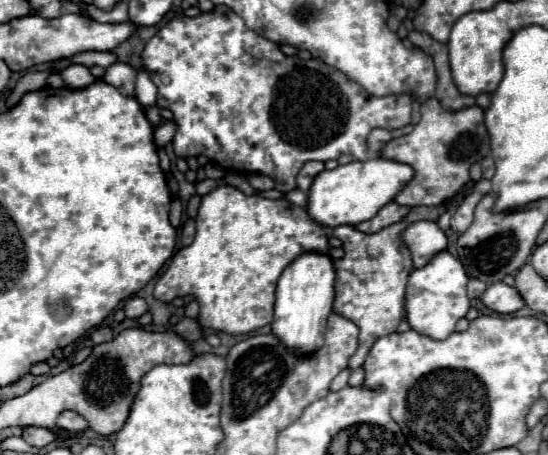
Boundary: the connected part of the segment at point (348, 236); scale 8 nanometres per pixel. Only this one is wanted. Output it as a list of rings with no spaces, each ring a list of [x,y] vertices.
[[[445,201],[435,207],[413,207],[399,223],[393,223],[377,233],[361,233],[351,225],[335,227],[331,235],[343,241],[345,255],[333,261],[335,269],[335,303],[333,311],[347,317],[359,327],[359,349],[349,359],[349,367],[361,367],[367,351],[375,343],[375,339],[389,335],[397,329],[403,319],[403,299],[405,299],[405,285],[409,273],[413,271],[413,261],[407,245],[401,239],[401,233],[413,223],[421,219],[437,221],[441,213],[447,211],[451,201]]]

